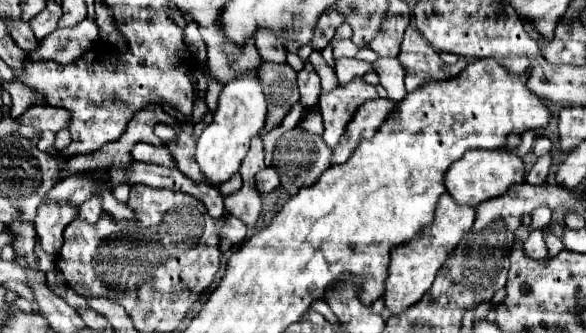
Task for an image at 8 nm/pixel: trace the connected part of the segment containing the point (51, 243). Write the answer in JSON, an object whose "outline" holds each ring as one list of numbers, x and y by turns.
{"outline":[[41,204,35,218,35,228,41,240,41,248,47,248,47,254,59,254,63,244,63,230,67,222,77,218,77,208,59,206,59,204]]}

